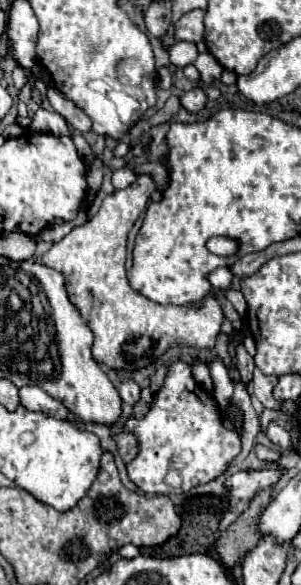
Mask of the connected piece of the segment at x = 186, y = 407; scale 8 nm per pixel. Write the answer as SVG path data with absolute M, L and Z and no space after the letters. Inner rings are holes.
M178 360L168 366L168 374L164 384L154 392L152 406L144 418L128 416L124 432L130 432L138 440L138 454L132 462L126 464L128 478L146 494L172 494L172 492L188 492L194 486L206 484L218 476L222 476L230 462L240 454L242 440L238 432L224 428L220 408L210 392L206 392L194 378L190 364ZM182 454L186 458L186 466L180 470L182 486L172 488L164 482L170 458Z

